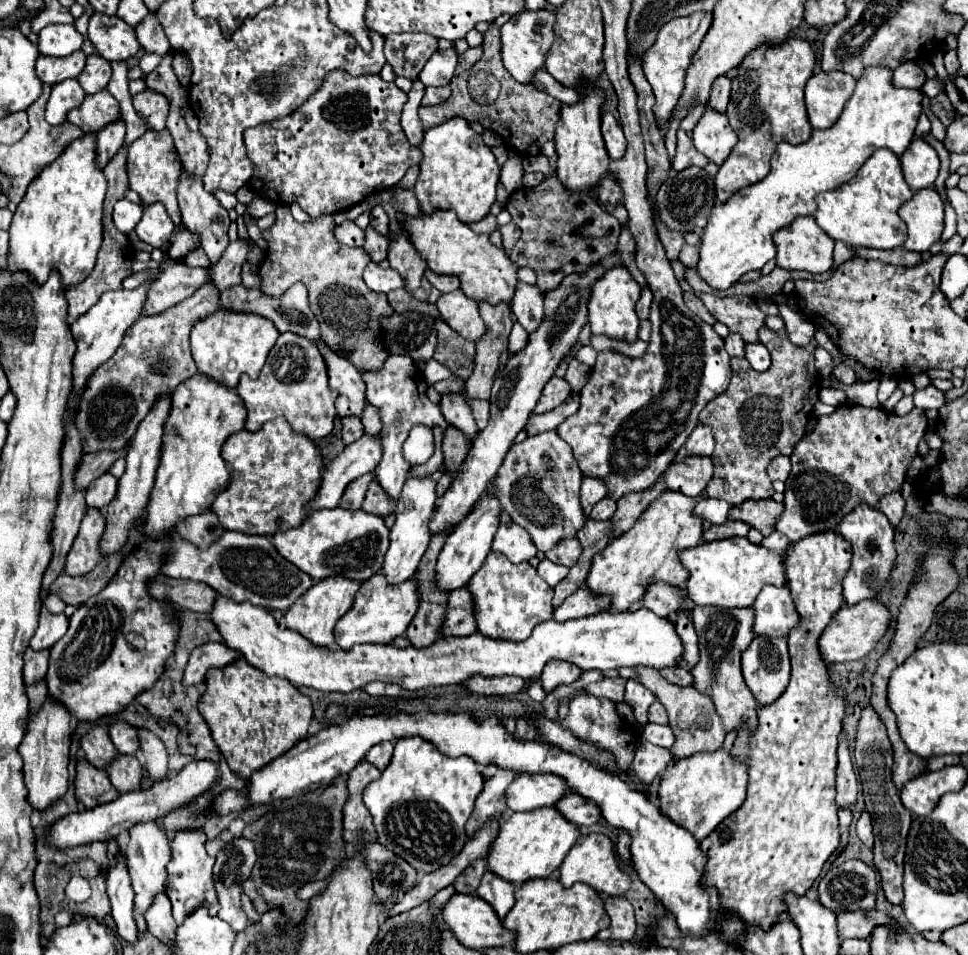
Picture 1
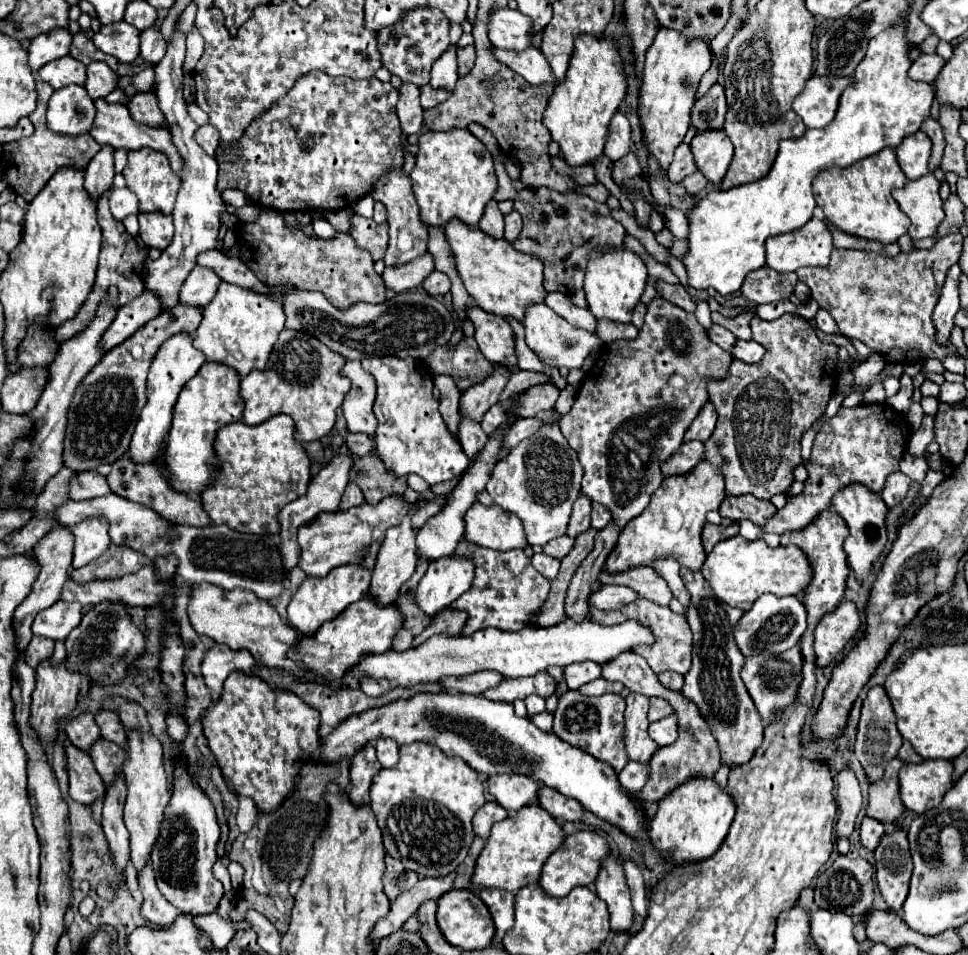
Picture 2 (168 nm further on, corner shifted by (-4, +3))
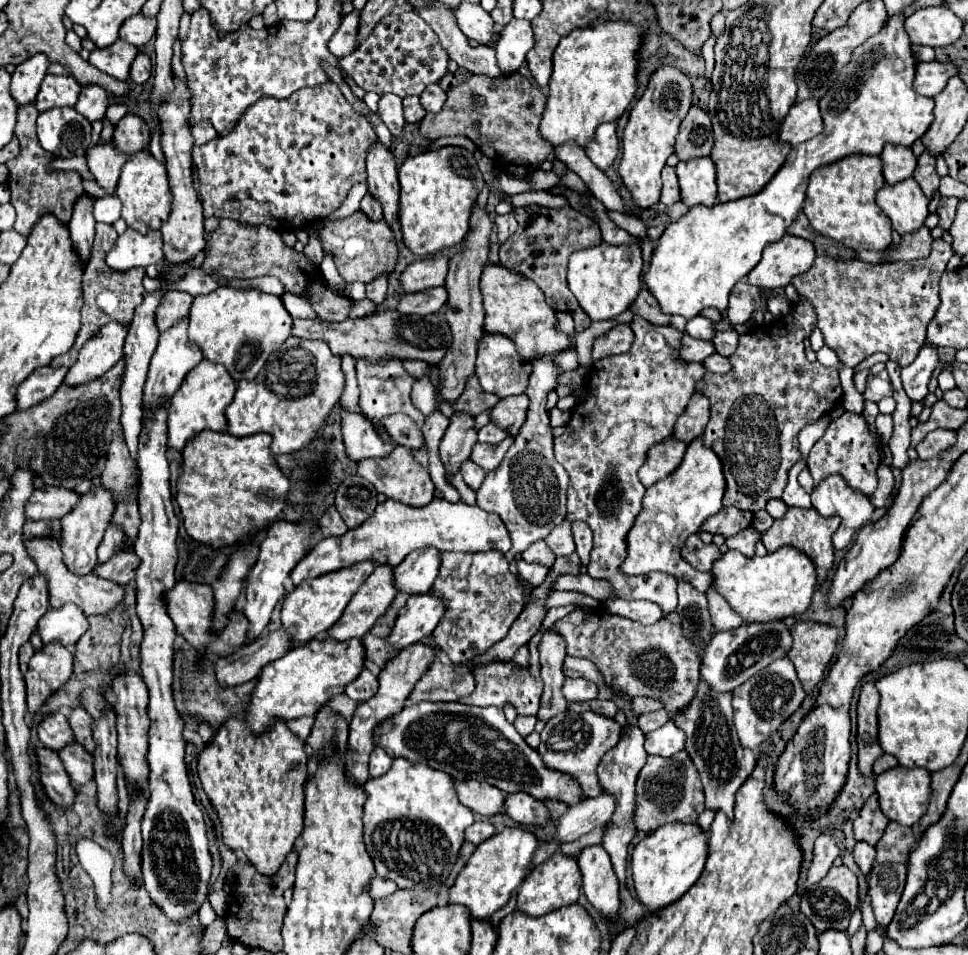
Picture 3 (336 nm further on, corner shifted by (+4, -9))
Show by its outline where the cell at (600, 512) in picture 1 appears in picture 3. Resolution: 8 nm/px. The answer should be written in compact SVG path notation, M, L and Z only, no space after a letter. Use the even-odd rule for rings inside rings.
M574 521L572 533L574 533L576 553L582 561L582 567L588 567L588 559L590 559L590 551L592 551L592 529L584 521Z

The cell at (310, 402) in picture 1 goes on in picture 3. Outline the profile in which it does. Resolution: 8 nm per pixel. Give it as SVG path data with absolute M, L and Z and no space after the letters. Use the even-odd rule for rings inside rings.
M290 337L282 343L282 347L270 355L268 363L260 369L254 381L238 381L238 391L234 401L226 409L228 419L228 433L234 437L246 437L254 433L270 433L274 437L272 441L272 453L294 453L304 447L308 447L316 433L324 427L332 407L340 401L340 395L344 391L344 373L340 369L340 357L332 355L328 345L324 341L308 341Z

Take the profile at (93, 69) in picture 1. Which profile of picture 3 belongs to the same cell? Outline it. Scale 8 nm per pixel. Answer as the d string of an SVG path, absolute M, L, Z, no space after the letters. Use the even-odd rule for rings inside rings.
M82 87L80 99L76 103L76 111L80 111L88 121L102 119L108 107L108 93L102 87Z

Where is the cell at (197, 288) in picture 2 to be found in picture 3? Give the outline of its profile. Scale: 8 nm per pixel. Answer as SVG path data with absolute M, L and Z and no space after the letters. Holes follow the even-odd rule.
M168 291L156 311L156 323L160 331L170 329L172 325L176 325L178 321L188 317L188 309L190 303L194 301L194 297L186 291Z

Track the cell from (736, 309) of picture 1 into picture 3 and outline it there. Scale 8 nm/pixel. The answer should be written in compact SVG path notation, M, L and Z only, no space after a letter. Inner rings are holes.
M724 331L724 333L714 333L712 343L716 347L716 353L730 357L736 347L738 347L738 333L736 331Z

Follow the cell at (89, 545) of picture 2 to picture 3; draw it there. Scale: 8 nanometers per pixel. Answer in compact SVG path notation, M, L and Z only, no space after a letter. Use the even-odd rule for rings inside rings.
M94 485L94 489L90 493L84 493L80 503L74 507L72 513L68 513L64 519L62 519L62 533L60 533L60 547L62 547L62 553L64 553L64 565L76 573L76 575L86 575L90 573L96 563L98 563L98 557L96 557L96 549L104 537L104 531L112 519L112 511L114 511L114 499L112 495L100 487L100 485Z

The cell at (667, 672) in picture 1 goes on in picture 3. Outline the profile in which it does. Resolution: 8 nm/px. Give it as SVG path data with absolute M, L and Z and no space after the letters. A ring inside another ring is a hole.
M636 697L632 699L632 711L634 715L642 715L642 713L652 713L664 709L664 703L660 703L660 699L648 699L648 697Z

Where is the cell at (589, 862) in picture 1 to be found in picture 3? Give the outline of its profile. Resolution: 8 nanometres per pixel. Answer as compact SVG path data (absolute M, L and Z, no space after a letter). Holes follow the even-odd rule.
M556 851L550 859L540 863L540 867L534 867L528 873L528 877L524 879L524 883L520 885L518 895L516 895L516 909L522 913L528 913L530 917L542 917L564 905L576 903L578 895L580 895L580 887L582 887L582 873L576 863L576 857Z

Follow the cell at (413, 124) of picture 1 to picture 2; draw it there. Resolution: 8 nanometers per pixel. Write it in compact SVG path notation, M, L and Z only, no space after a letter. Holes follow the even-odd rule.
M402 83L398 93L400 93L400 99L396 105L396 113L400 119L400 129L406 135L420 133L422 113L424 113L424 109L420 107L420 89L412 83Z

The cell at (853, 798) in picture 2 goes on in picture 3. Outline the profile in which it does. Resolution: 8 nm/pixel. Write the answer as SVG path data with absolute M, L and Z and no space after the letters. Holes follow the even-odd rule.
M820 837L814 845L814 859L812 859L812 865L808 869L808 879L806 879L808 887L818 883L828 873L828 869L832 867L832 861L840 855L838 845L834 841L826 843L828 839L832 839L832 837Z

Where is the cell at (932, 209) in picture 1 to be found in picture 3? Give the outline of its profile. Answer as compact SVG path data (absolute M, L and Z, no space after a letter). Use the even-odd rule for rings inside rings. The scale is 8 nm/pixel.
M912 177L904 183L884 185L884 189L880 189L876 195L876 203L890 217L892 229L898 235L918 231L930 213L930 199L924 195L924 191L920 191L920 185Z

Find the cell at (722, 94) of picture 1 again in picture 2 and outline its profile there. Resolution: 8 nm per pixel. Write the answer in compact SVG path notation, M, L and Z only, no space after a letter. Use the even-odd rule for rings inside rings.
M712 85L706 95L702 95L692 107L692 127L696 133L722 129L726 115L726 97L722 85Z

